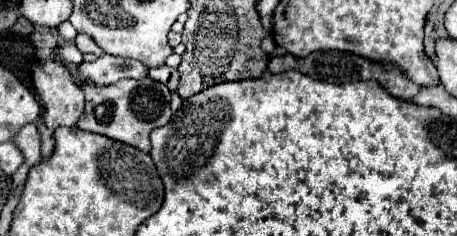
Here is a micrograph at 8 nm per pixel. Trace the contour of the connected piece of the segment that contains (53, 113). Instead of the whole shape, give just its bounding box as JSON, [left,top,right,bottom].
[32,58,84,158]

